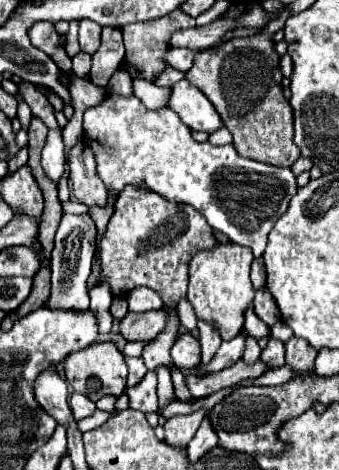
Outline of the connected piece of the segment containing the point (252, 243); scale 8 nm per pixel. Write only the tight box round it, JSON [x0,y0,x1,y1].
[83,93,297,257]

